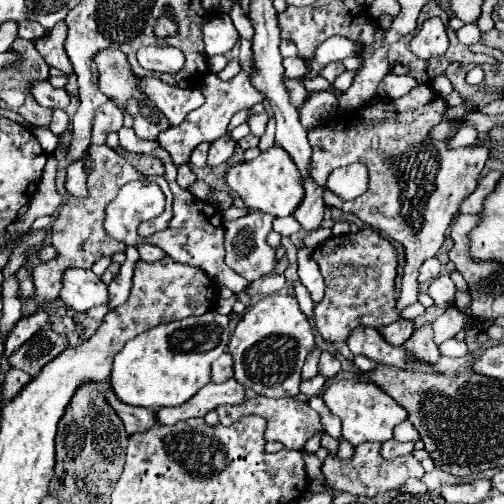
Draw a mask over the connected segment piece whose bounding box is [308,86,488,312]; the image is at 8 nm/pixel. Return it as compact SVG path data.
M420 86L402 98L394 98L394 100L376 98L376 100L368 102L364 108L360 108L356 112L348 112L346 116L340 116L338 120L346 126L344 130L330 128L330 124L308 128L308 142L312 146L310 174L320 186L324 186L324 180L328 178L328 174L338 166L362 162L368 168L370 182L368 182L368 190L364 194L360 194L354 200L340 200L332 192L326 192L324 200L328 206L334 206L346 214L358 216L372 228L382 230L386 236L390 236L392 240L398 240L404 246L406 266L404 266L404 278L402 278L402 292L398 298L400 312L408 304L414 304L418 300L418 268L422 266L424 260L432 258L438 252L438 248L442 246L444 232L452 224L452 218L456 216L458 206L464 200L464 196L468 196L468 192L472 192L476 188L478 176L488 158L488 150L482 144L472 144L472 146L452 150L452 148L448 148L448 140L430 138L430 130L440 122L452 124L452 132L448 138L452 138L456 134L456 124L454 124L454 120L444 118L444 110L446 110L444 98L438 96L430 88Z

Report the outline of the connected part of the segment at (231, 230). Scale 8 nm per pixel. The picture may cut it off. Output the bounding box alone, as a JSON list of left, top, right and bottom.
[224,212,276,280]

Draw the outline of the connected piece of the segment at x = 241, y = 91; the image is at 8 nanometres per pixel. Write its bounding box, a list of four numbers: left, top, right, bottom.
[158,38,264,166]

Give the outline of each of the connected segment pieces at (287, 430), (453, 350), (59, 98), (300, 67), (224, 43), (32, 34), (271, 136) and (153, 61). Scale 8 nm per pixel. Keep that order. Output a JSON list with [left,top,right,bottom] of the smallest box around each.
[[216,396,322,450],[440,338,468,358],[30,80,70,108],[282,57,306,78],[202,13,238,56],[16,20,46,40],[258,117,276,152],[136,46,184,74]]

